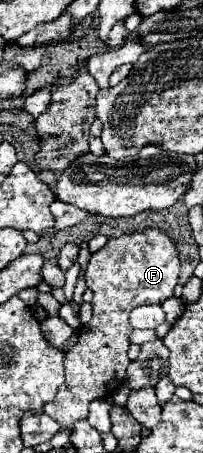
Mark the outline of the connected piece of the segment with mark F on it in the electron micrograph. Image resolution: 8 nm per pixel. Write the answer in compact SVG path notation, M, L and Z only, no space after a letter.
M145 229L137 231L131 235L121 235L115 239L109 239L109 243L91 255L91 261L87 265L87 287L93 291L91 307L93 307L93 317L87 325L79 329L79 343L65 355L65 383L57 391L55 399L45 405L45 413L53 417L59 425L71 429L75 421L87 417L87 407L95 399L103 399L111 395L117 387L123 385L125 381L125 369L131 363L127 357L129 349L129 333L131 333L131 323L129 323L129 313L131 309L139 305L149 305L149 303L163 303L173 295L173 289L179 279L179 253L173 243L173 239L161 231L161 229Z

